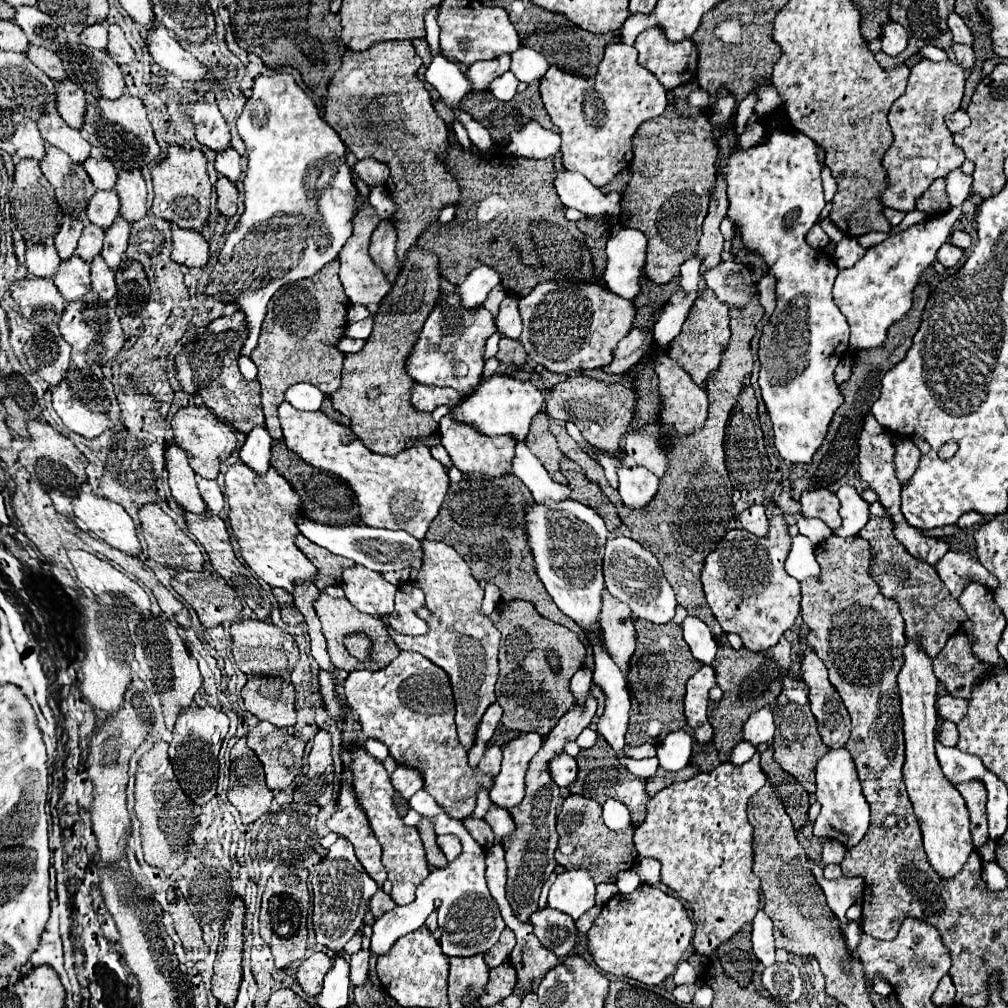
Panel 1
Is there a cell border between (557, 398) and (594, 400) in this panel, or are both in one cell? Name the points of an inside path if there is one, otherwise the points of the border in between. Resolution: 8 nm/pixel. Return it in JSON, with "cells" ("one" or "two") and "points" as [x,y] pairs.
{"cells":"one","points":[[578,394]]}

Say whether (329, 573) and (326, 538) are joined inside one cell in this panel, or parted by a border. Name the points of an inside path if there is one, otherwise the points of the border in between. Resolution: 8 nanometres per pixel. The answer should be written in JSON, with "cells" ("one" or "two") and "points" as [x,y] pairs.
{"cells":"two","points":[[300,535],[303,535],[313,544],[318,544],[322,549],[329,550],[334,555],[352,560],[355,562],[355,565]]}

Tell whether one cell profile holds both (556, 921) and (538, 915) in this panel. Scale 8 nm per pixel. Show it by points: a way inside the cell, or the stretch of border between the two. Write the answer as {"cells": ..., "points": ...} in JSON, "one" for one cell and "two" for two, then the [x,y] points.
{"cells":"one","points":[[546,912]]}

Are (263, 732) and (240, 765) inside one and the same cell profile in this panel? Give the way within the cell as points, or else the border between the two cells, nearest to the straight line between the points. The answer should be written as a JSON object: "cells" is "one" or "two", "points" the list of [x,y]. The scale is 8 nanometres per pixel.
{"cells":"two","points":[[249,748],[253,750],[253,752],[255,752],[257,758],[261,761],[266,776],[267,786],[274,793]]}

